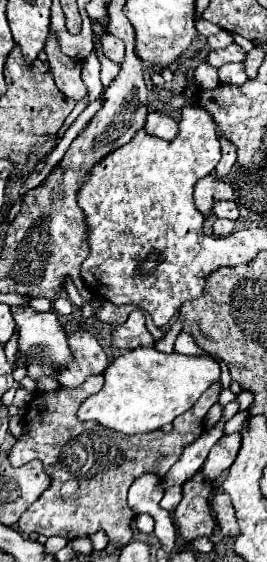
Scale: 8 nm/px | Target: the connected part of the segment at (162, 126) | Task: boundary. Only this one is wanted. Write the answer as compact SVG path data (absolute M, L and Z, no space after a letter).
M150 112L148 114L148 120L146 120L146 126L144 130L152 136L162 136L166 140L172 140L176 136L176 120L170 118L168 114L164 112Z

